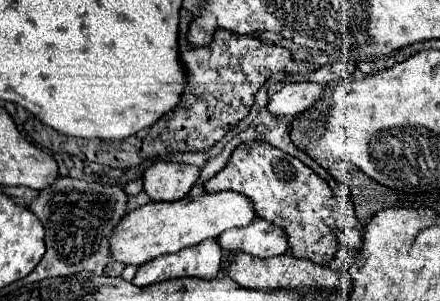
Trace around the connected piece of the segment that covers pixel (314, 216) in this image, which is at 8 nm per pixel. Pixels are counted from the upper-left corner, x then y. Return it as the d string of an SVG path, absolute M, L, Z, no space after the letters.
M267 143L239 145L229 163L209 181L205 181L207 193L235 191L245 195L253 203L257 217L281 227L287 233L291 253L301 259L309 259L319 265L331 265L339 249L337 227L333 217L333 191L325 179L311 171L297 157L283 153Z

